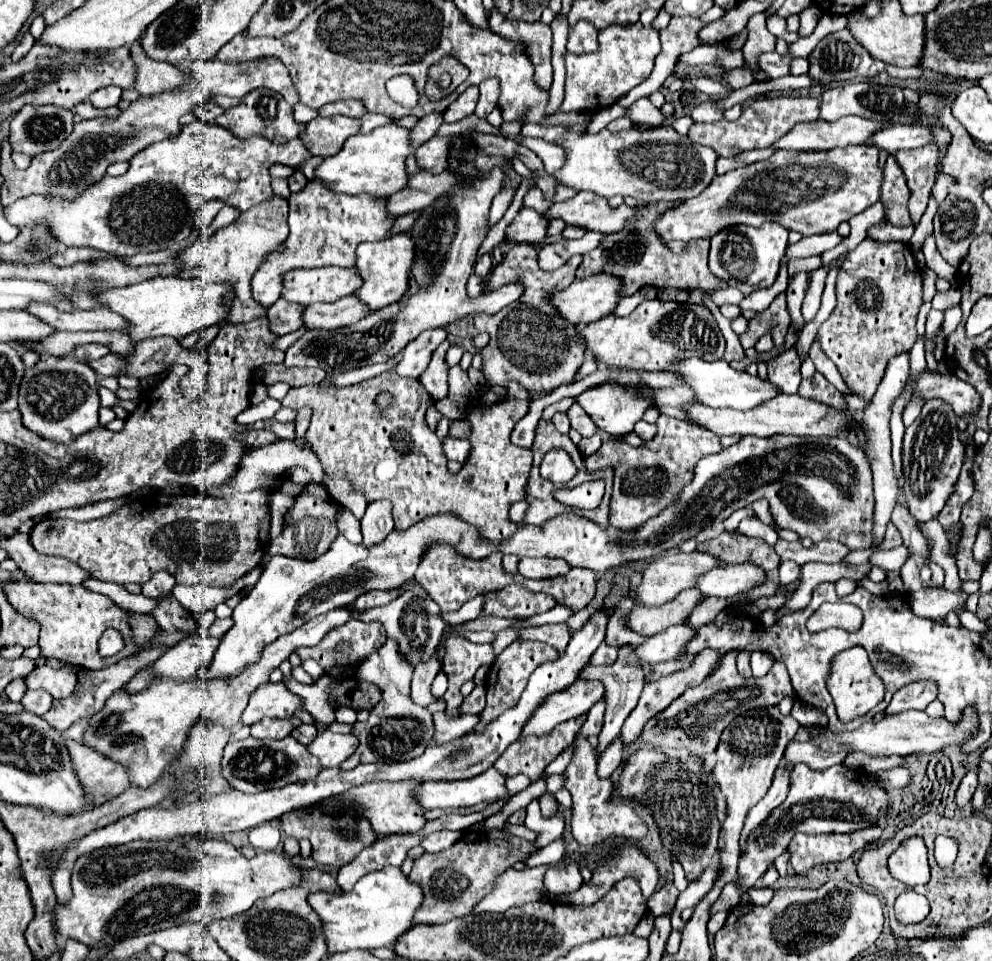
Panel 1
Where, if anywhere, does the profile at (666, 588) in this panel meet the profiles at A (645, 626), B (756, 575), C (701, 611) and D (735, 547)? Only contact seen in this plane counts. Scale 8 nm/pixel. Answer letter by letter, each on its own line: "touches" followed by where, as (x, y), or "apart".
A: touches (664, 602)
B: touches (705, 573)
C: apart
D: touches (710, 554)

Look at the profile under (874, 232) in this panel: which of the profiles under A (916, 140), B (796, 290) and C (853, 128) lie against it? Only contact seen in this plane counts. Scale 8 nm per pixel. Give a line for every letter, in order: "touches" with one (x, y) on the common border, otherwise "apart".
A: apart
B: apart
C: apart

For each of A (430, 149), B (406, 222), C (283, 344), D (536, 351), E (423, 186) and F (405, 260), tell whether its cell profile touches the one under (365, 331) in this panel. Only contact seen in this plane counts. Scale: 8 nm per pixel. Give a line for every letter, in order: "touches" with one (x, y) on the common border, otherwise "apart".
A: touches (447, 154)
B: touches (414, 222)
C: touches (297, 340)
D: touches (509, 303)
E: touches (447, 191)
F: touches (407, 275)

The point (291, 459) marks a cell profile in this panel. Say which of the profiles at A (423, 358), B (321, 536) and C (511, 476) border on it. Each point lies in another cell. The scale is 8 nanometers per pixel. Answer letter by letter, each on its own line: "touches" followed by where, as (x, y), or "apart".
A: apart
B: touches (322, 488)
C: touches (319, 461)

